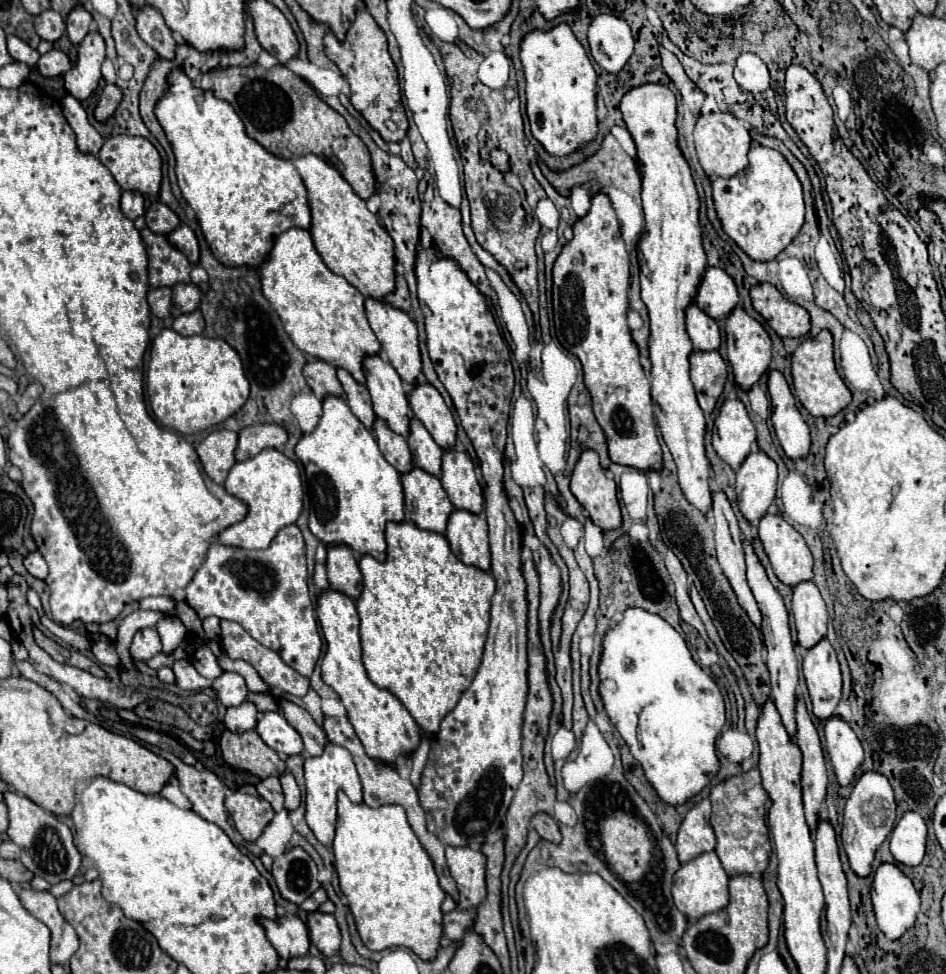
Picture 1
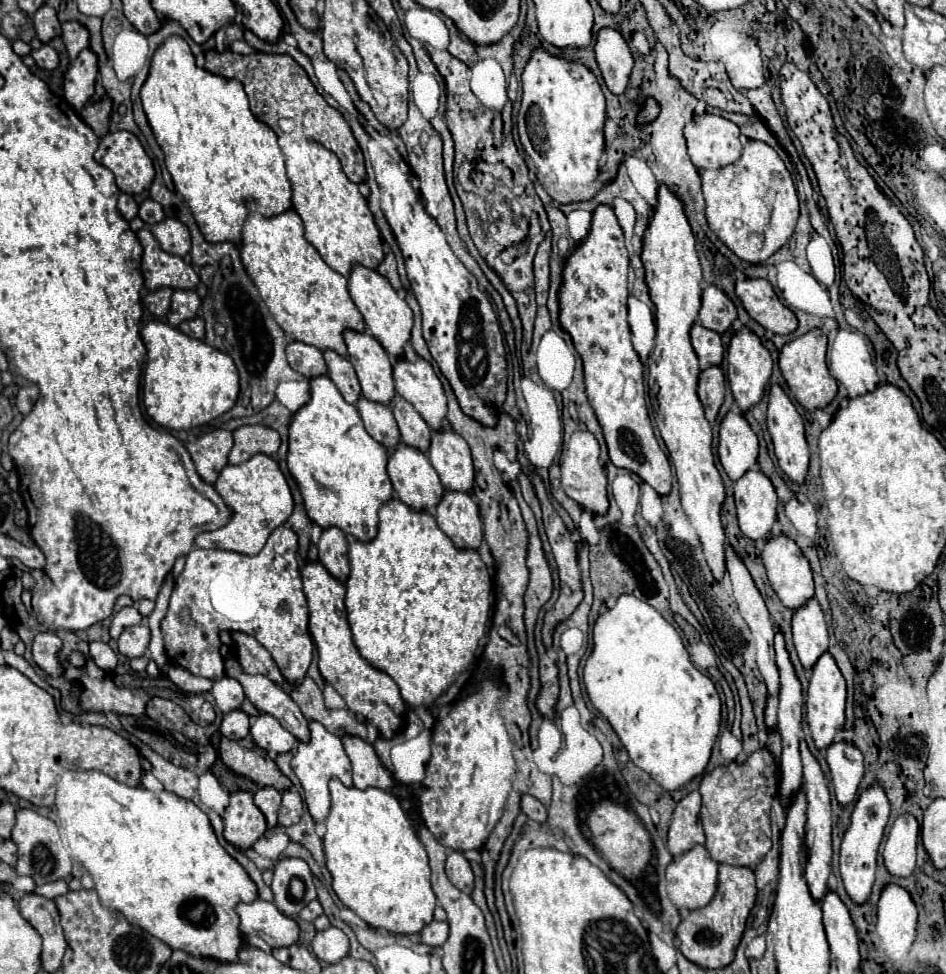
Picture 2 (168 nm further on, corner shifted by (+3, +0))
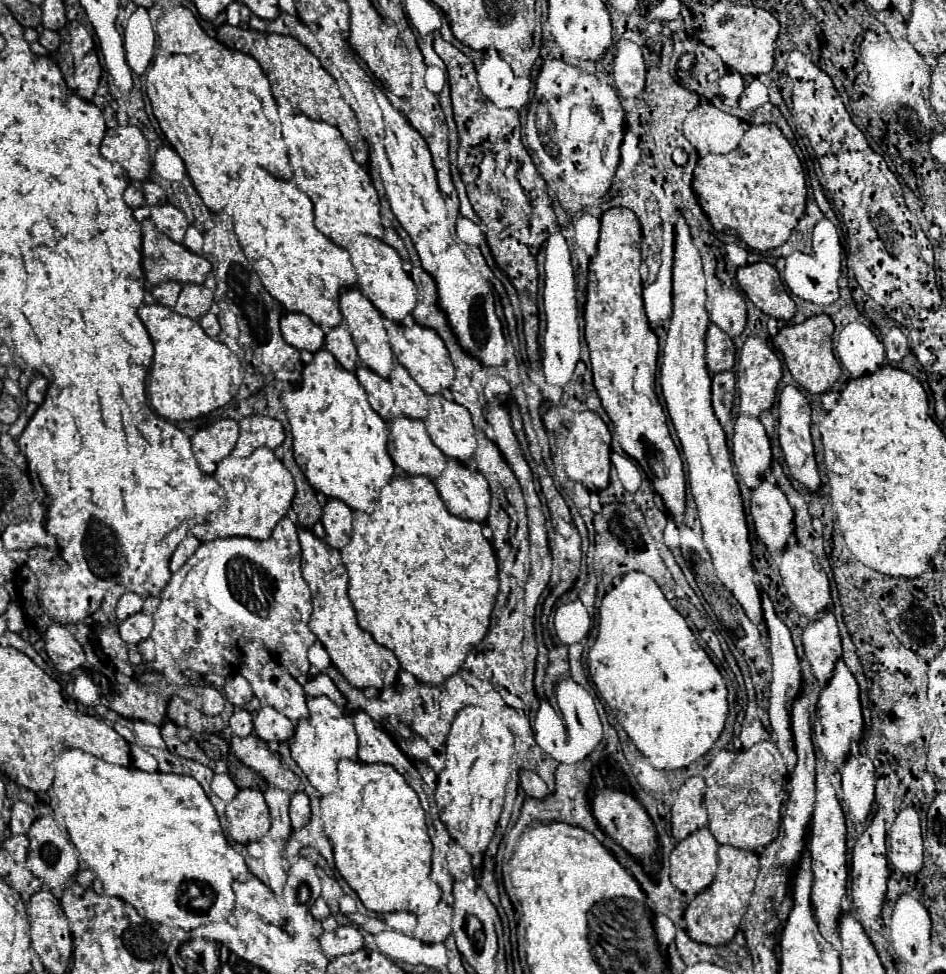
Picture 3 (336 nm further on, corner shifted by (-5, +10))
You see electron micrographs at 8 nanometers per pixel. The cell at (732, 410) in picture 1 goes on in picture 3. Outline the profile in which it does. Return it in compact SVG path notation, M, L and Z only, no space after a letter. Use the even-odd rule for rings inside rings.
M743 412L737 416L731 438L731 454L735 470L749 488L765 470L769 470L771 446L767 432L757 416Z

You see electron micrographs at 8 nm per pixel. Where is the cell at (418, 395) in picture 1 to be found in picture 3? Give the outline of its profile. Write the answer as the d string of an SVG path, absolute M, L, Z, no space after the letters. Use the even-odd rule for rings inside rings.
M399 326L393 334L391 334L391 346L393 346L393 354L399 366L403 366L411 378L425 390L425 394L443 394L445 390L449 390L455 382L455 366L449 358L449 352L443 344L443 340L439 338L439 334L433 328L423 328L423 326Z

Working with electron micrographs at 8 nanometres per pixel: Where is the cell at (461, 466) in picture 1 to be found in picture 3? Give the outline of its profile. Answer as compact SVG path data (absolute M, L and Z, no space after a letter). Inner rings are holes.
M439 394L431 396L427 430L433 444L453 460L467 464L477 452L477 436L469 410L457 402L447 402Z

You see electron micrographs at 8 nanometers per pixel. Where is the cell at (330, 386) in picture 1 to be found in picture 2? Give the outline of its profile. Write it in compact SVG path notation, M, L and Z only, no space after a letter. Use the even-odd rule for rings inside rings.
M291 342L287 346L287 360L293 370L303 374L305 378L315 378L315 376L325 376L327 374L327 364L323 358L323 352L315 346L303 344L303 342Z

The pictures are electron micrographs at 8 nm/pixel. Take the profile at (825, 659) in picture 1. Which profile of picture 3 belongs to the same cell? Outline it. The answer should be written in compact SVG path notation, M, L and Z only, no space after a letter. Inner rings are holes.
M843 660L835 662L835 670L831 672L831 678L827 678L825 688L819 694L817 700L817 712L815 712L815 744L831 764L841 764L843 758L849 752L851 740L859 740L863 728L863 716L861 716L861 704L859 704L859 684L847 664Z

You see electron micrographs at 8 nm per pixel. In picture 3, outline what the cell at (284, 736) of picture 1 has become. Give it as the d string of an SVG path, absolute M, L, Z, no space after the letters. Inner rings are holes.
M263 706L259 714L255 714L253 726L255 726L255 734L265 742L273 742L273 740L283 742L293 738L295 734L295 724L271 706Z

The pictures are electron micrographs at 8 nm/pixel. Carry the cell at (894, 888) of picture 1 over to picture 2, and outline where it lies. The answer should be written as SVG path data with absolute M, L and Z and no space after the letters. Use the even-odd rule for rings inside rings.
M887 884L877 902L877 934L889 958L909 952L915 940L917 906L899 884Z

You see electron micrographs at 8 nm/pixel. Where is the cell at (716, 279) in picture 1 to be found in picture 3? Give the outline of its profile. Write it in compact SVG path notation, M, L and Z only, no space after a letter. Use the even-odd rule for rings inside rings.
M717 290L707 300L707 310L709 310L711 322L717 324L729 336L739 334L747 322L747 306L739 292Z

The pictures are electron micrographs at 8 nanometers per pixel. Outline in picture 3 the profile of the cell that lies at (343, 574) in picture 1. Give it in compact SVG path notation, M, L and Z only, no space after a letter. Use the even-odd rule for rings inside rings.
M329 500L327 502L321 522L327 530L327 542L333 548L343 550L343 546L347 546L351 542L353 518L355 518L353 510L347 504L343 504L341 500Z

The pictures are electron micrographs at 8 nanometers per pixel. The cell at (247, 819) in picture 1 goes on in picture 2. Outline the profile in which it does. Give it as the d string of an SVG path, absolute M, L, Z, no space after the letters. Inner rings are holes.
M251 792L231 794L231 804L225 810L223 822L225 840L243 850L251 848L255 840L267 832L267 822L263 820L263 812L255 806Z

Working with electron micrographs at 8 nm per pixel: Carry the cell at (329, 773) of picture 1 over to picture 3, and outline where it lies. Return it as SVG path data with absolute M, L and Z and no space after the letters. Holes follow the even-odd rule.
M311 698L307 704L311 716L303 722L297 722L291 744L291 758L305 772L309 784L321 796L327 796L337 786L337 762L341 758L357 760L357 734L353 722L345 716L345 710L339 704L331 702L329 698Z

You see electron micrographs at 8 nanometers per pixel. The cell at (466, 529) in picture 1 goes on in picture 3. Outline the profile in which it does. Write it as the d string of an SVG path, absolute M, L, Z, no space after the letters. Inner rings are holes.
M449 460L447 468L437 478L437 490L451 514L485 524L491 510L489 484L479 470Z

